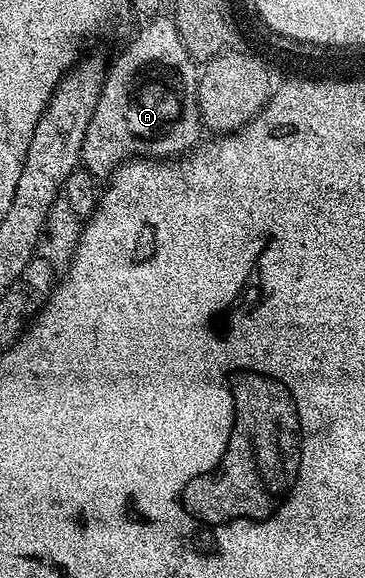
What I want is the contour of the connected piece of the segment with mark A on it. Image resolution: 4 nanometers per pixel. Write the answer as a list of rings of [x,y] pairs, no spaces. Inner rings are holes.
[[[154,23],[154,26],[150,26],[148,29],[143,28],[139,35],[130,37],[127,44],[129,44],[129,47],[114,60],[113,67],[108,67],[105,81],[101,84],[101,95],[95,104],[95,112],[91,112],[91,124],[87,124],[87,136],[83,136],[83,144],[81,145],[80,165],[84,169],[90,170],[94,179],[97,180],[108,179],[117,169],[119,162],[132,159],[134,156],[140,156],[145,160],[166,160],[170,155],[170,150],[188,146],[197,134],[196,106],[193,103],[193,68],[189,64],[189,59],[185,56],[185,51],[181,49],[180,42],[177,42],[172,27],[169,27],[166,23]]]

